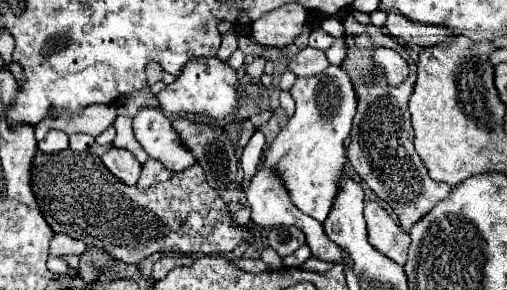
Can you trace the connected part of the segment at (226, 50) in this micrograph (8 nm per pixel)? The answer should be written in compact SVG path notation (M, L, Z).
M225 34L221 46L219 46L217 54L215 54L215 58L219 58L221 62L227 62L229 56L231 56L235 50L237 50L237 36L235 36L235 34Z

